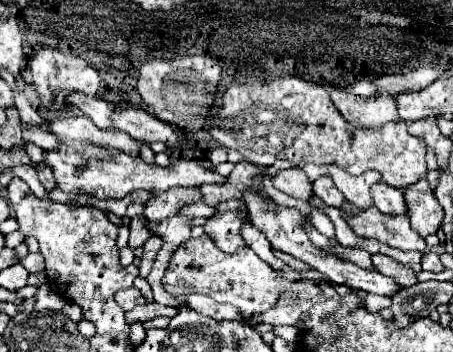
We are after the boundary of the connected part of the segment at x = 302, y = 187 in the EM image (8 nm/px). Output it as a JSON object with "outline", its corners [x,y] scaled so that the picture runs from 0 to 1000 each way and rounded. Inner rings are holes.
{"outline":[[[640,474],[640,480],[618,480],[609,497],[600,497],[600,526],[653,565],[684,565],[689,560],[689,514],[671,497],[662,474]]]}

